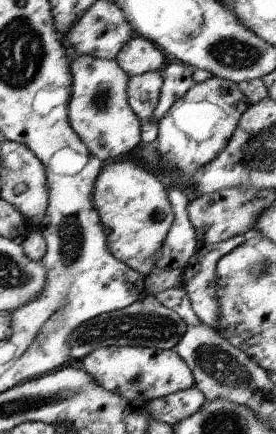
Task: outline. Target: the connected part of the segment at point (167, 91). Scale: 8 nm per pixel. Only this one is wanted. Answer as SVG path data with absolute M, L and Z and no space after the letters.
M171 63L159 71L162 84L157 105L154 109L151 125L156 125L165 112L194 84L194 67L182 63Z

